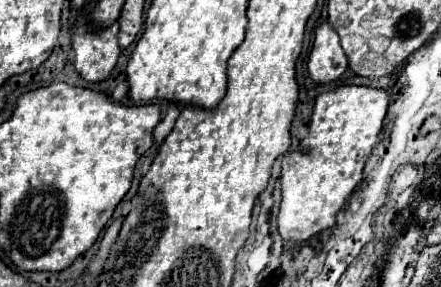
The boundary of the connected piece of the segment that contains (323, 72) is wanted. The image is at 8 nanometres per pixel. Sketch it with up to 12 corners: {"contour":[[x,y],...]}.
{"contour":[[330,23],[314,35],[308,71],[316,83],[338,79],[348,67]]}

